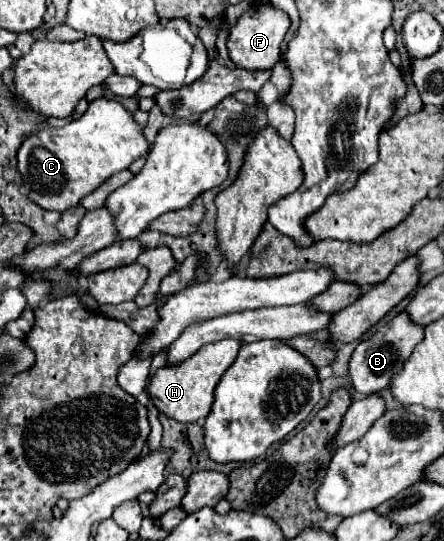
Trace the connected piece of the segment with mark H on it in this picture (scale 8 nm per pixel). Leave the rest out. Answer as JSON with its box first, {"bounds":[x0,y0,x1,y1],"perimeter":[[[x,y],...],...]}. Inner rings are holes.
{"bounds":[148,339,240,423],"perimeter":[[[222,339],[200,347],[200,351],[192,355],[188,361],[184,361],[180,367],[160,367],[148,385],[148,393],[156,409],[180,423],[202,423],[212,409],[214,389],[220,383],[226,369],[236,361],[238,349],[240,343],[236,343],[236,339]]]}

